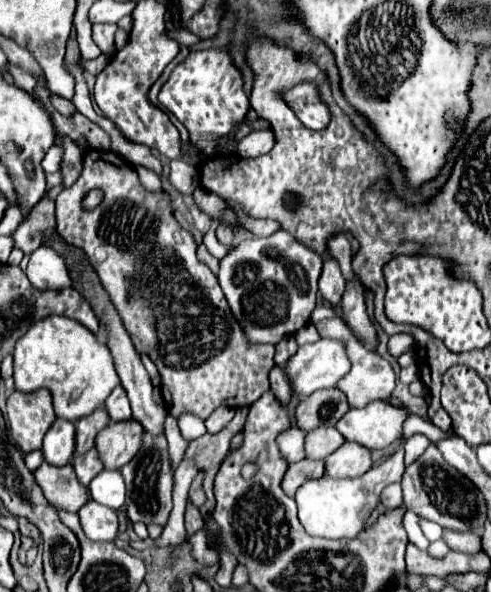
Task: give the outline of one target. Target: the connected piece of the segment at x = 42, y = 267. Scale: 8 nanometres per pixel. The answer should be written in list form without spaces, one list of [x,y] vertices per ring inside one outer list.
[[[40,246],[32,252],[26,274],[38,290],[62,290],[70,286],[70,276],[66,272],[64,260],[46,246]]]

